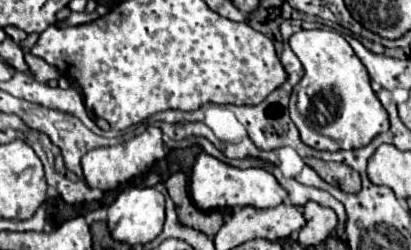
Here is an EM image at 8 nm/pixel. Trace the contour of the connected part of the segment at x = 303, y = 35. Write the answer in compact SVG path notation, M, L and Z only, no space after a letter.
M326 27L301 30L291 36L289 44L305 68L305 76L293 90L301 116L295 126L309 148L353 150L367 146L377 134L389 130L387 112L371 88L369 74L343 36Z

